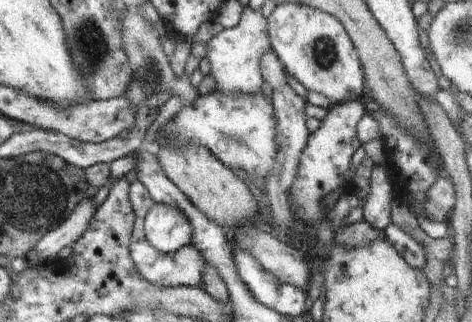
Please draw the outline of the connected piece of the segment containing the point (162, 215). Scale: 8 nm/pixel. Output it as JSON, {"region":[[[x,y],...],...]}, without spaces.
{"region":[[[154,204],[144,218],[144,233],[152,247],[174,253],[193,243],[189,219],[177,207]]]}

